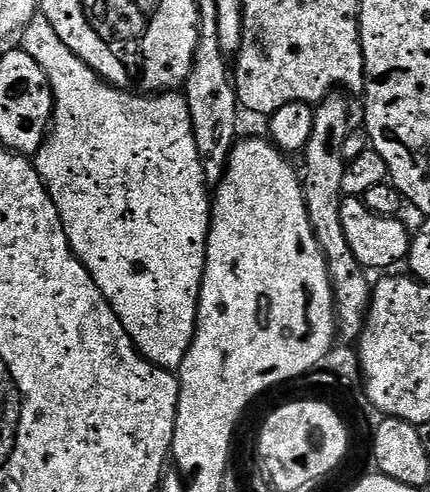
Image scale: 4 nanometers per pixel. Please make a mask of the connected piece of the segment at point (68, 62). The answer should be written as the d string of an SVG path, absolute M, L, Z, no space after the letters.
M44 16L33 17L22 30L20 40L22 40L20 41L21 48L25 49L28 55L32 55L32 59L36 59L36 63L40 63L40 67L44 67L44 75L48 75L48 83L54 92L55 108L60 109L62 105L66 105L66 113L55 112L52 118L52 128L49 130L42 148L33 158L33 163L40 179L46 185L52 203L56 203L56 211L60 211L60 223L64 223L68 243L80 259L82 266L88 271L88 275L92 275L96 287L100 287L104 299L108 299L116 319L120 319L124 331L128 331L128 335L139 353L147 357L153 365L176 371L184 363L184 355L188 355L188 347L192 347L194 338L194 328L198 318L198 300L206 266L206 248L210 234L212 208L212 193L206 183L204 167L200 167L200 155L196 151L196 139L192 131L192 115L188 111L185 96L178 91L143 95L137 91L118 89L101 79L95 81L96 83L86 83L86 81L95 80L95 73L69 49L64 43L64 39L60 39L60 35L56 35L52 23L48 23L48 19Z

